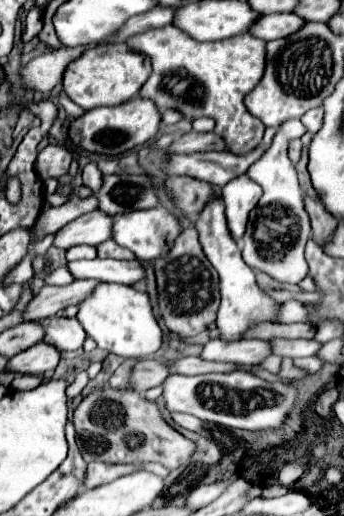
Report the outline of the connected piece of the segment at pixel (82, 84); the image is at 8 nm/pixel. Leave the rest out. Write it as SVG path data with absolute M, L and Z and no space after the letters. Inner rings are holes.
M109 42L87 48L79 58L75 58L75 62L67 66L63 76L63 90L75 104L85 110L99 106L119 106L135 98L149 76L151 64L143 54L129 50L125 42Z

